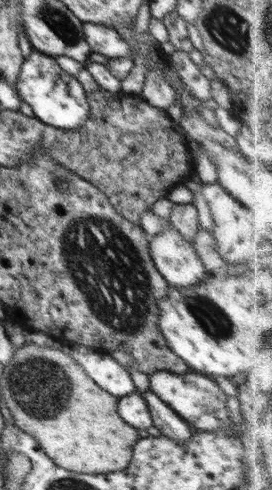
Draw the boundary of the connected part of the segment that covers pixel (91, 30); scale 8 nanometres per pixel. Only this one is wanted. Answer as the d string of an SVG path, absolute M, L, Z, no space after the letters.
M83 23L83 37L94 53L110 59L130 56L130 44L120 36L118 30L110 26Z

